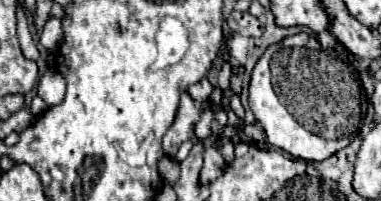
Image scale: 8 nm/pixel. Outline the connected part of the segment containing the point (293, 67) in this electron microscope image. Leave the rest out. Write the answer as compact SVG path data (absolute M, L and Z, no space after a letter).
M304 35L288 37L266 49L252 71L250 81L250 109L256 121L264 127L268 143L284 149L296 159L324 161L336 151L344 149L360 129L360 81L354 69L330 51L322 51L316 41L304 43Z

